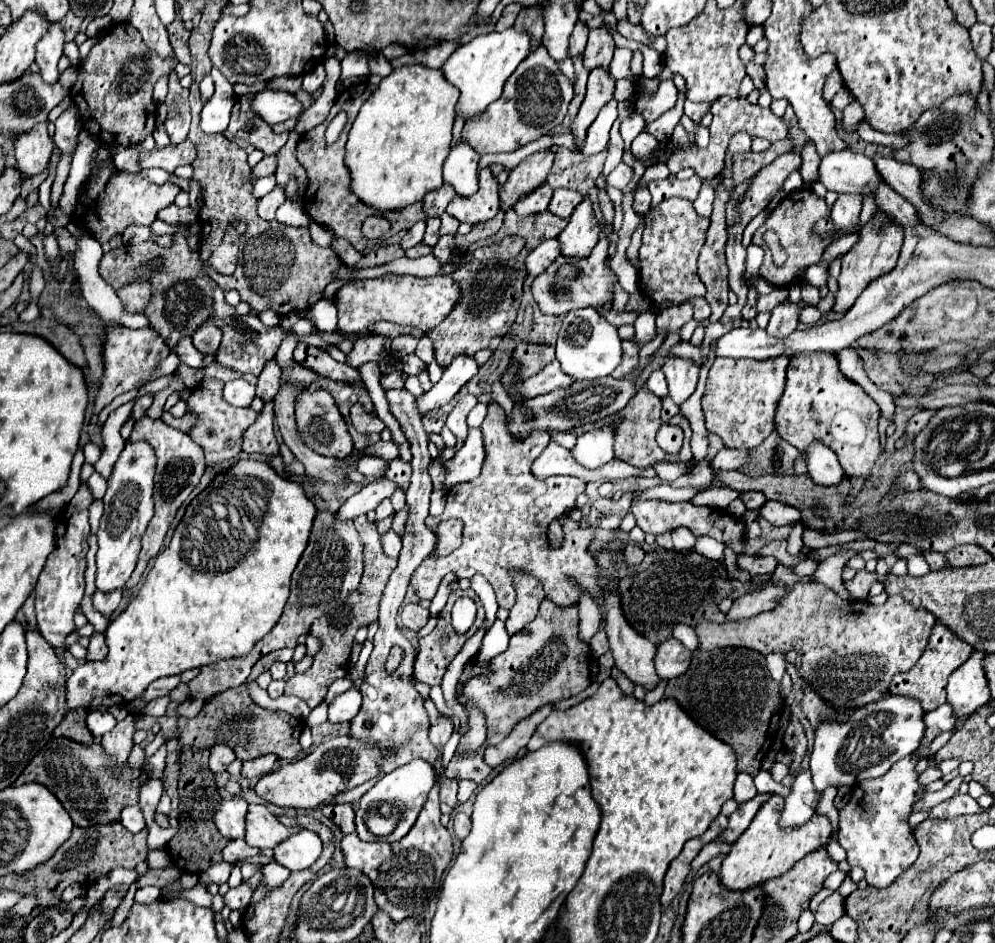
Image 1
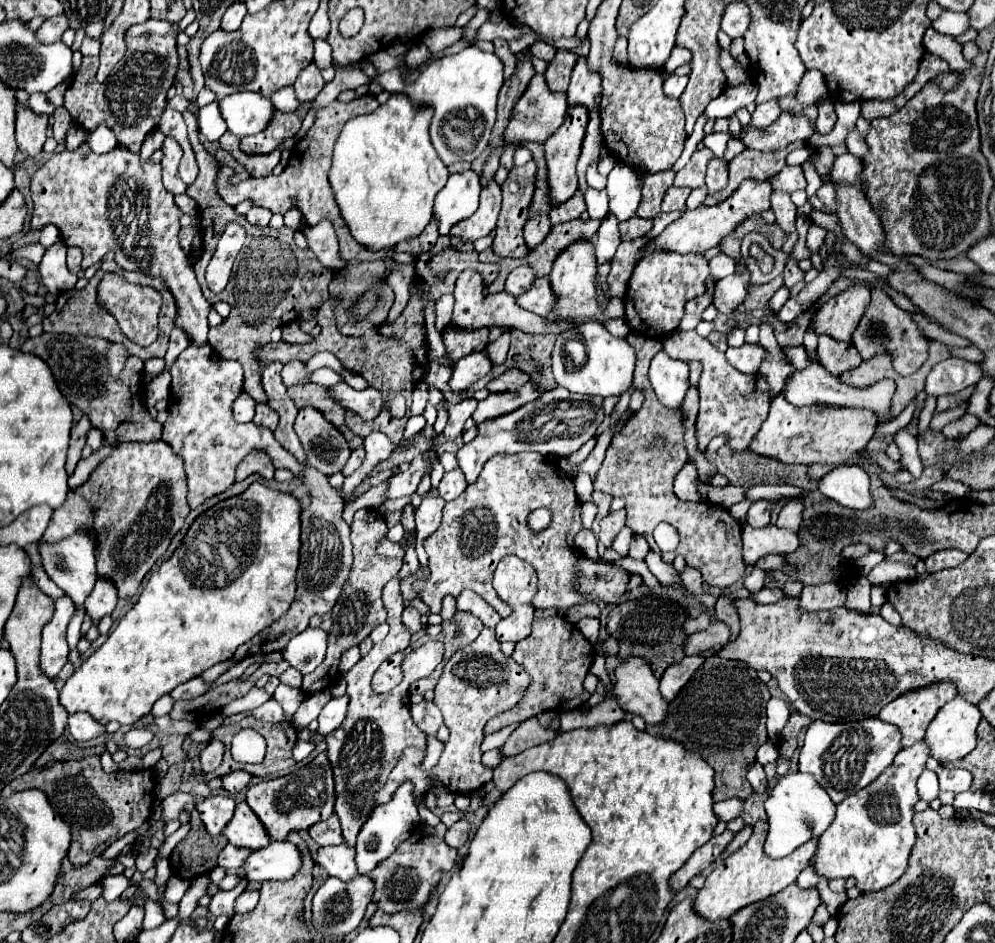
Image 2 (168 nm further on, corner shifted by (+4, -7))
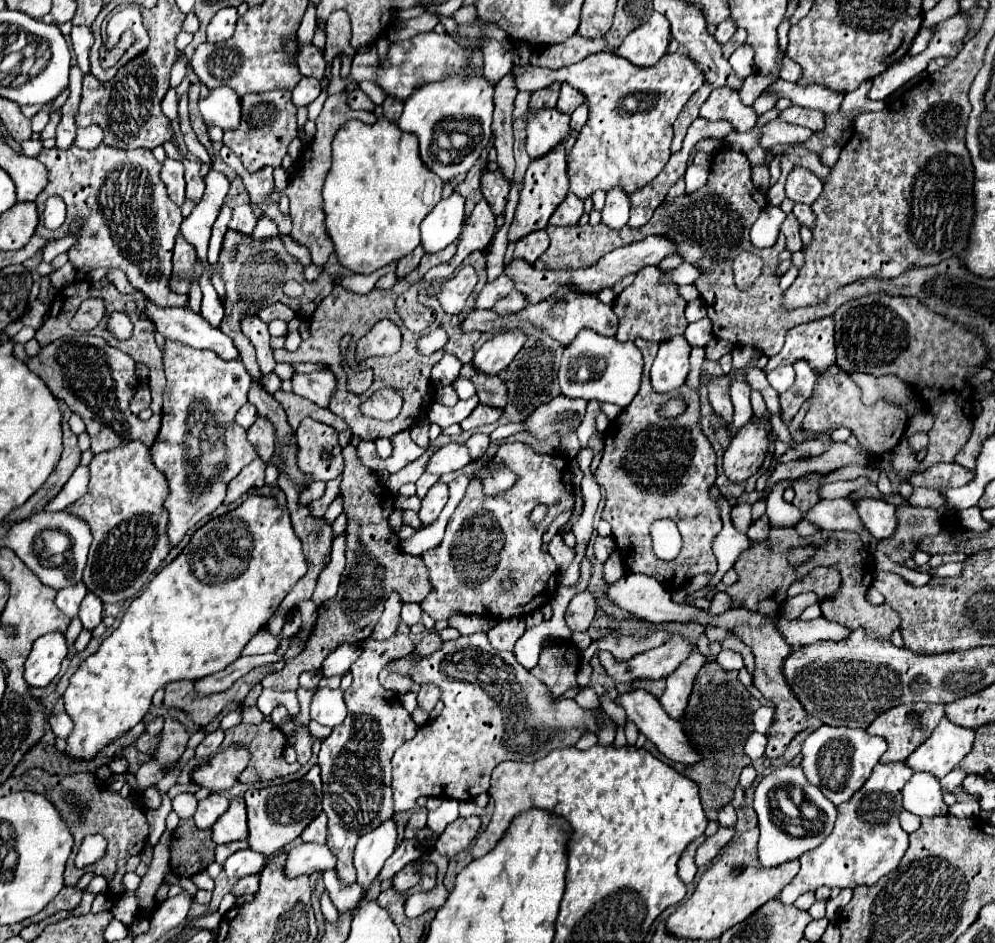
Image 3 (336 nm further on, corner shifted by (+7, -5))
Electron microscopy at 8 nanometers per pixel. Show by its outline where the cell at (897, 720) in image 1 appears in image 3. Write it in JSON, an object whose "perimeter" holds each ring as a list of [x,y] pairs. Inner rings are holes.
{"perimeter":[[[821,725],[801,745],[801,767],[811,785],[817,785],[829,801],[839,805],[863,787],[885,751],[887,741],[883,737],[869,735],[865,729]]]}

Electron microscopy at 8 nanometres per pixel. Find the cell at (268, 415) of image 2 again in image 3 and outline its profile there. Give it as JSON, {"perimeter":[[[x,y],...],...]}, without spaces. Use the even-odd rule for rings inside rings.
{"perimeter":[[[257,417],[257,421],[247,429],[249,441],[259,447],[259,455],[265,463],[269,463],[269,457],[273,455],[275,445],[275,427],[267,417]]]}

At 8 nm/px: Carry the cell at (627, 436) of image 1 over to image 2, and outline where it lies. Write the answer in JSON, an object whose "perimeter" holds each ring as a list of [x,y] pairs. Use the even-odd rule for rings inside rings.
{"perimeter":[[[630,331],[626,341],[636,349],[637,362],[634,371],[634,385],[645,392],[642,409],[632,413],[624,429],[612,439],[608,447],[608,457],[602,463],[598,479],[594,481],[596,491],[622,497],[626,501],[626,525],[634,535],[646,537],[650,549],[658,553],[658,547],[652,539],[652,531],[658,523],[670,523],[678,529],[680,545],[676,551],[662,553],[664,563],[672,563],[676,555],[682,555],[686,563],[702,573],[702,579],[710,587],[726,589],[744,575],[742,565],[742,525],[728,513],[726,507],[714,503],[682,503],[674,491],[672,483],[678,471],[688,461],[688,451],[684,447],[684,425],[682,425],[682,407],[668,409],[664,407],[648,380],[648,370],[652,357],[662,349],[660,341],[648,339],[646,335]]]}

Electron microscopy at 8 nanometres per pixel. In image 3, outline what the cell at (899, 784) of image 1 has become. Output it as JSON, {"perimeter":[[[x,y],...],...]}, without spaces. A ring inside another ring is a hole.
{"perimeter":[[[907,761],[877,763],[865,785],[845,803],[837,805],[837,821],[831,835],[817,847],[799,857],[801,869],[793,881],[781,891],[783,903],[793,903],[801,893],[815,891],[821,885],[849,887],[875,885],[881,877],[897,869],[909,847],[909,833],[901,829],[899,815],[903,811],[901,791],[915,771]]]}

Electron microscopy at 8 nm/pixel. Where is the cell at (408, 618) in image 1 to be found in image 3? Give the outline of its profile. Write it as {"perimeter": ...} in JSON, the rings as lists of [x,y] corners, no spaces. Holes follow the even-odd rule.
{"perimeter":[[[405,603],[401,609],[401,619],[411,627],[413,623],[417,623],[421,619],[421,607],[419,603]]]}

